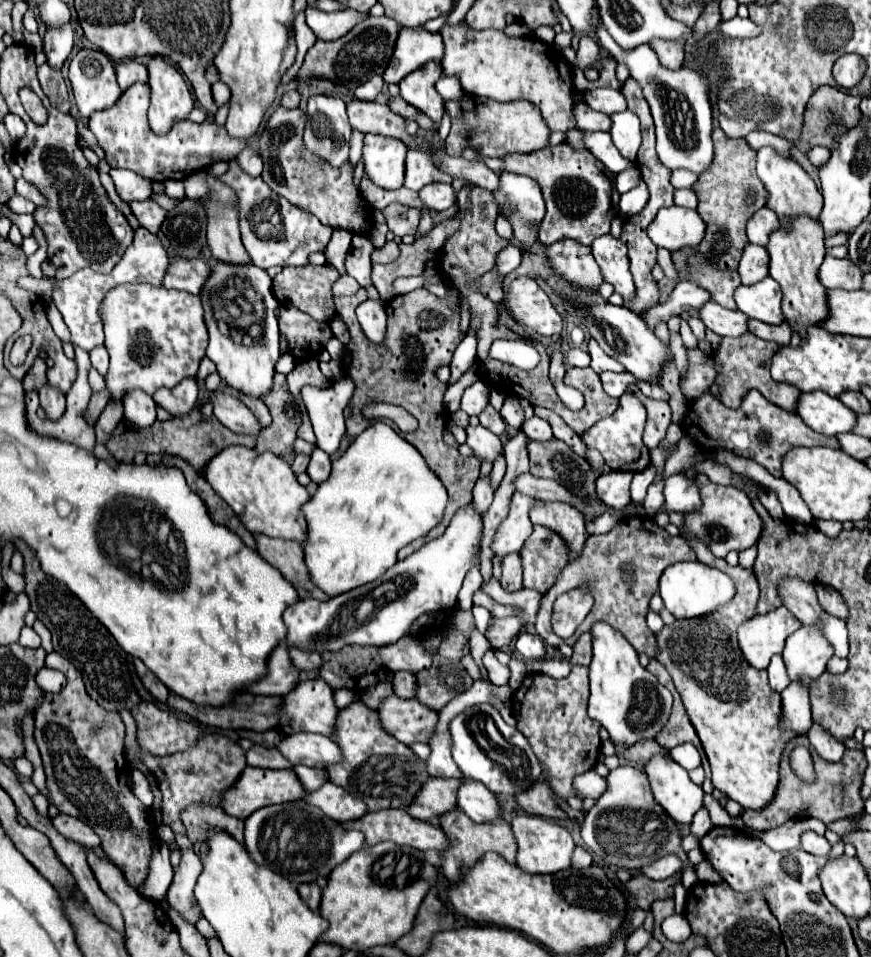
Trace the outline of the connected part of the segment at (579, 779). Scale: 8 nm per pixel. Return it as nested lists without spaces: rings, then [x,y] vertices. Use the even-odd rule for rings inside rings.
[[[594,770],[576,776],[574,782],[576,782],[574,786],[580,790],[582,798],[588,798],[588,796],[590,798],[598,798],[606,790],[606,780],[602,776],[598,776]]]

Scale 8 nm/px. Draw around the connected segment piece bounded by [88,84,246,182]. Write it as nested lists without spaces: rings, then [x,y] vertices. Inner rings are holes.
[[[132,84],[114,106],[98,110],[88,118],[88,128],[98,138],[98,146],[106,152],[106,160],[112,168],[128,168],[156,182],[184,180],[196,170],[208,168],[214,162],[232,160],[246,146],[244,140],[228,136],[226,128],[218,128],[214,122],[194,124],[190,120],[186,122],[182,120],[182,124],[174,124],[168,136],[156,136],[154,132],[150,132],[148,126],[149,105],[149,85]],[[188,154],[190,154],[190,172],[188,172]]]

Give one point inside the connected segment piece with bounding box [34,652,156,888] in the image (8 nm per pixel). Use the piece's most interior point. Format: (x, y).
(79, 741)

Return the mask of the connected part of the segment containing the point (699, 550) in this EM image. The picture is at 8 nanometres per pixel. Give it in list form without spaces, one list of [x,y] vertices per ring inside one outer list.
[[[688,540],[692,550],[696,552],[698,560],[702,564],[714,566],[722,572],[726,572],[734,584],[736,584],[736,594],[730,604],[724,604],[718,608],[718,612],[710,616],[700,616],[700,618],[690,618],[690,620],[676,620],[672,626],[664,626],[656,634],[656,660],[668,670],[672,676],[672,682],[682,698],[682,704],[686,708],[686,714],[692,720],[692,726],[696,728],[698,738],[702,740],[704,752],[708,756],[710,768],[712,768],[712,784],[720,792],[724,792],[728,798],[736,800],[744,810],[758,810],[764,808],[776,792],[778,786],[778,764],[780,764],[780,754],[784,744],[794,738],[796,732],[784,730],[780,726],[782,718],[782,698],[774,690],[768,688],[768,676],[766,670],[756,670],[746,664],[746,658],[742,656],[742,650],[738,648],[738,638],[736,630],[740,624],[750,620],[750,616],[756,616],[756,602],[758,602],[758,582],[754,578],[752,570],[744,570],[740,566],[728,566],[726,560],[716,558],[706,544],[700,540]]]

